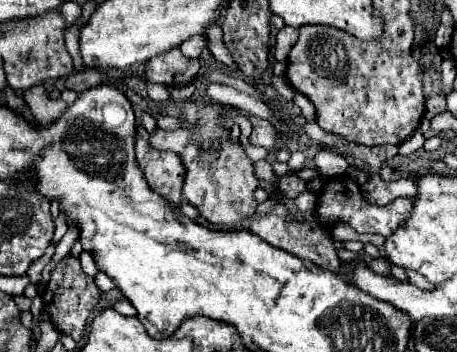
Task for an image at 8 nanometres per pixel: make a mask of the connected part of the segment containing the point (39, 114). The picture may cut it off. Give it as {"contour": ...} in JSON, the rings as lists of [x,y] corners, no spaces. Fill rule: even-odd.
{"contour":[[[37,83],[37,85],[29,87],[23,93],[23,99],[29,105],[33,117],[43,125],[55,121],[63,113],[63,109],[67,107],[67,103],[63,99],[53,99],[49,95],[49,91],[43,87],[43,83]]]}

